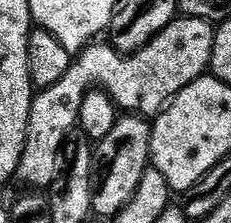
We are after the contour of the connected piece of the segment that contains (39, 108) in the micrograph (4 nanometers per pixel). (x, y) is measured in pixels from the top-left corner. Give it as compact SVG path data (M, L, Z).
M178 16L159 35L155 35L143 48L137 49L134 53L118 53L112 44L97 45L101 43L90 43L76 54L71 68L55 87L47 87L40 90L33 98L31 115L27 123L27 135L25 146L21 152L21 161L17 165L16 176L23 180L37 191L45 191L58 180L57 160L61 157L61 144L69 137L69 132L78 126L80 105L83 103L85 93L91 87L103 87L109 94L110 99L116 108L121 111L136 111L141 115L156 115L172 101L183 87L187 87L195 79L206 76L213 60L213 39L215 29L212 24L198 17Z

